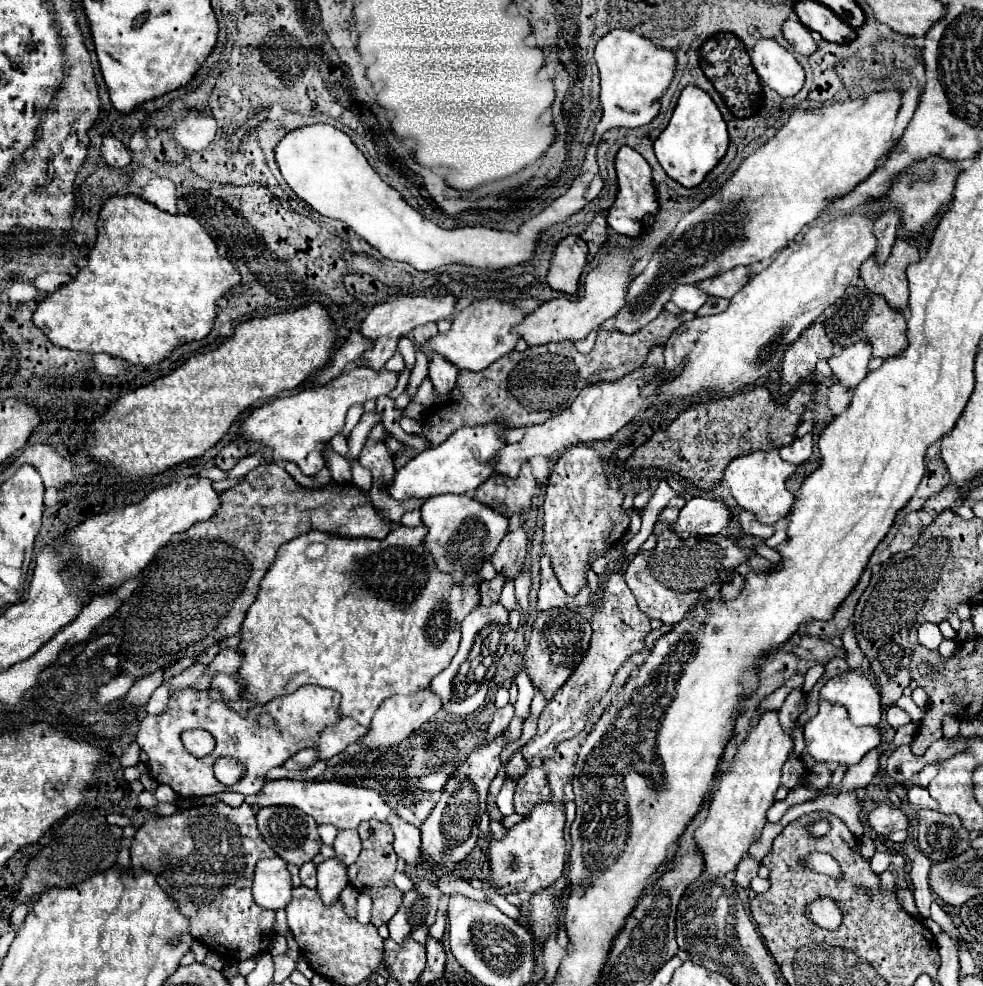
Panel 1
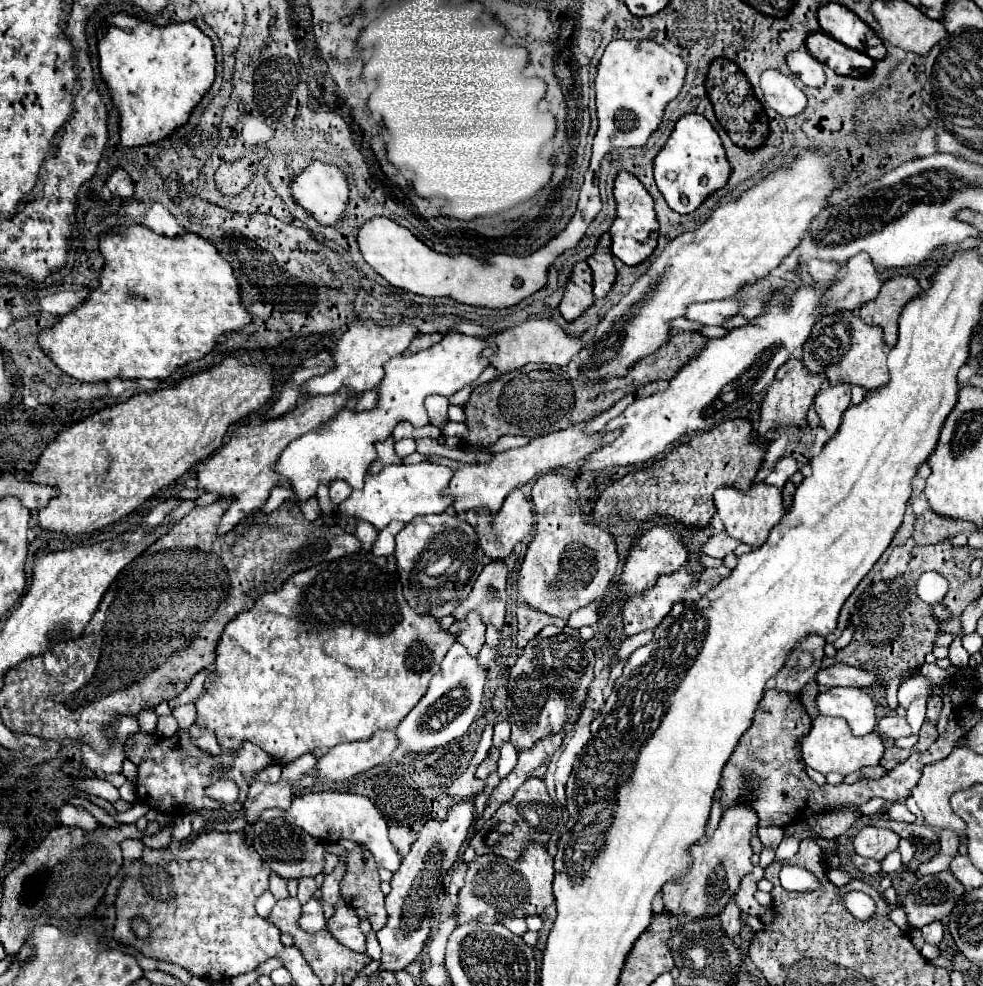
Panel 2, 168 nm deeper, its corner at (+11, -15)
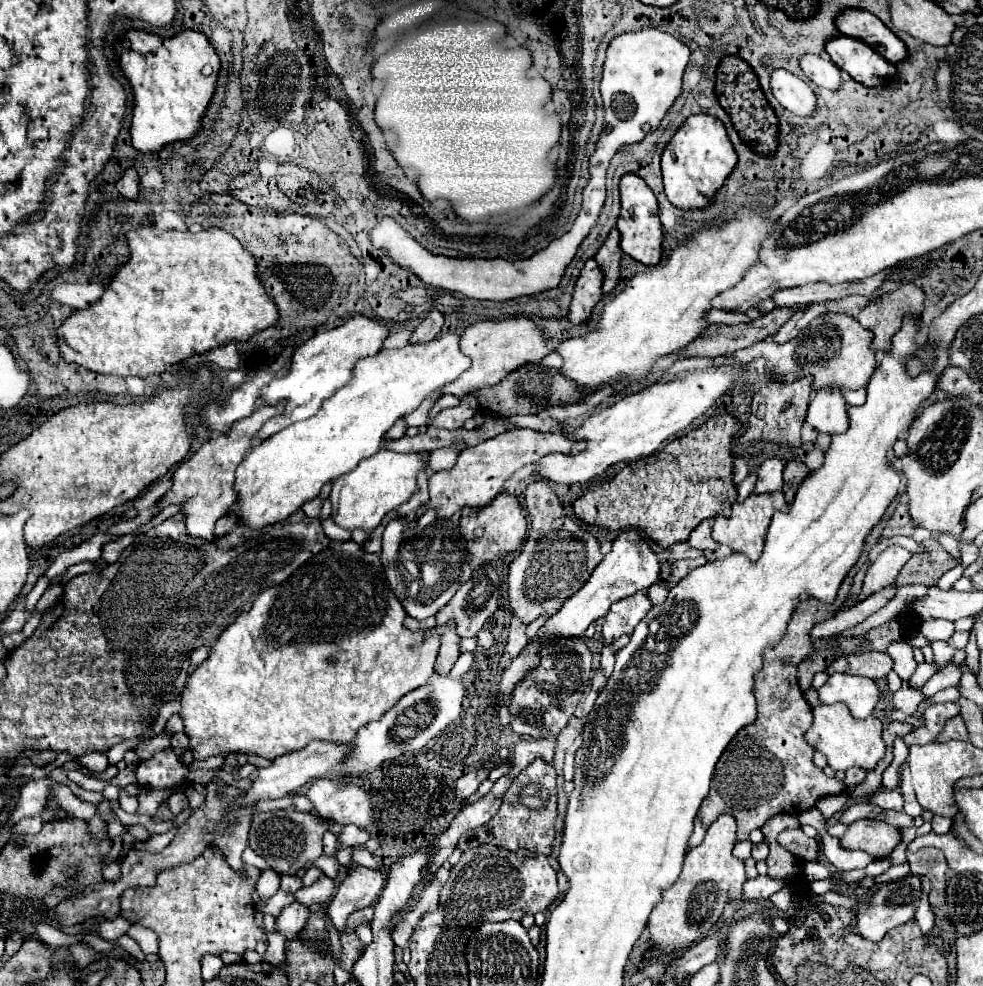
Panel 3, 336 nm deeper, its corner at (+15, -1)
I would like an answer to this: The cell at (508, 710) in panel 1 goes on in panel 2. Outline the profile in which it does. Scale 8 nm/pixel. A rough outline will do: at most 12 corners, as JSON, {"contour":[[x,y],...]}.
{"contour":[[493,747],[477,767],[475,777],[487,779],[497,771],[499,751]]}

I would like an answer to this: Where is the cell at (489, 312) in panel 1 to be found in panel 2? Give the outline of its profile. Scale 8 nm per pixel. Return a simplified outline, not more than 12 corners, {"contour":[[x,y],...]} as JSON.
{"contour":[[447,333],[385,363],[377,403],[341,409],[291,441],[275,471],[295,501],[353,489],[399,421],[451,397],[489,361],[485,339]]}

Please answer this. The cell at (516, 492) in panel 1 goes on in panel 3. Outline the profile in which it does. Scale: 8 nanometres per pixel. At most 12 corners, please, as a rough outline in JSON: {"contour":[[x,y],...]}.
{"contour":[[503,491],[461,511],[469,553],[489,563],[521,549],[527,515]]}

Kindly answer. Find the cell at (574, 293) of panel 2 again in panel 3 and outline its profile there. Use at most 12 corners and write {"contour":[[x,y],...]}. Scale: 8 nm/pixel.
{"contour":[[587,259],[573,289],[567,319],[583,323],[597,305],[599,265]]}

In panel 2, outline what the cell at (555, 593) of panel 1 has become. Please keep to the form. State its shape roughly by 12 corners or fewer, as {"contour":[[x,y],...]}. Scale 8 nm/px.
{"contour":[[517,607],[517,647],[523,649],[547,625],[565,619]]}

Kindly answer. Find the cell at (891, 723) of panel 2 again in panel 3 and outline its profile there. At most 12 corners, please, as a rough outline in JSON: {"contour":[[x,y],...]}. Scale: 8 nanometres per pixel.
{"contour":[[911,687],[893,695],[893,707],[913,715],[925,697]]}

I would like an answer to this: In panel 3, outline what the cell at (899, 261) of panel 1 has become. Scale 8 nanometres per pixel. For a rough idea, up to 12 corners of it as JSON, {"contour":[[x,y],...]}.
{"contour":[[909,281],[877,295],[859,311],[887,351],[905,313],[923,311],[925,293]]}

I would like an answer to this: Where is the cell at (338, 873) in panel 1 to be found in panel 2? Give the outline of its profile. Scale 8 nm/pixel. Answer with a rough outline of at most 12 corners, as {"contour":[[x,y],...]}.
{"contour":[[317,899],[303,905],[299,927],[307,933],[325,929],[323,907]]}

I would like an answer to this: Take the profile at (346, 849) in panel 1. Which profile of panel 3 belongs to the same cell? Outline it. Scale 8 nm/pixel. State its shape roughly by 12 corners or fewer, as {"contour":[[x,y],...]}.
{"contour":[[327,875],[311,887],[295,893],[303,905],[325,903],[335,893],[335,883]]}

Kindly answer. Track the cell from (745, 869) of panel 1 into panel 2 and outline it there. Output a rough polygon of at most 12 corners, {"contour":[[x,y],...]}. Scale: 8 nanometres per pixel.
{"contour":[[731,899],[719,915],[727,937],[737,937],[741,911]]}

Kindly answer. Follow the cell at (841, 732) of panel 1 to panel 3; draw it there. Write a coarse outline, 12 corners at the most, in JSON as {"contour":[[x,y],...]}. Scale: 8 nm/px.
{"contour":[[845,703],[813,709],[805,741],[833,771],[873,769],[885,753],[877,717]]}

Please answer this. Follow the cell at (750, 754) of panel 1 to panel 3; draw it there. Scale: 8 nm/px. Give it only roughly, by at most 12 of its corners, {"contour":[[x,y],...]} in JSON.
{"contour":[[723,813],[691,847],[661,893],[649,933],[673,953],[673,905],[689,905],[689,943],[701,941],[729,899],[743,861],[737,821]]}

